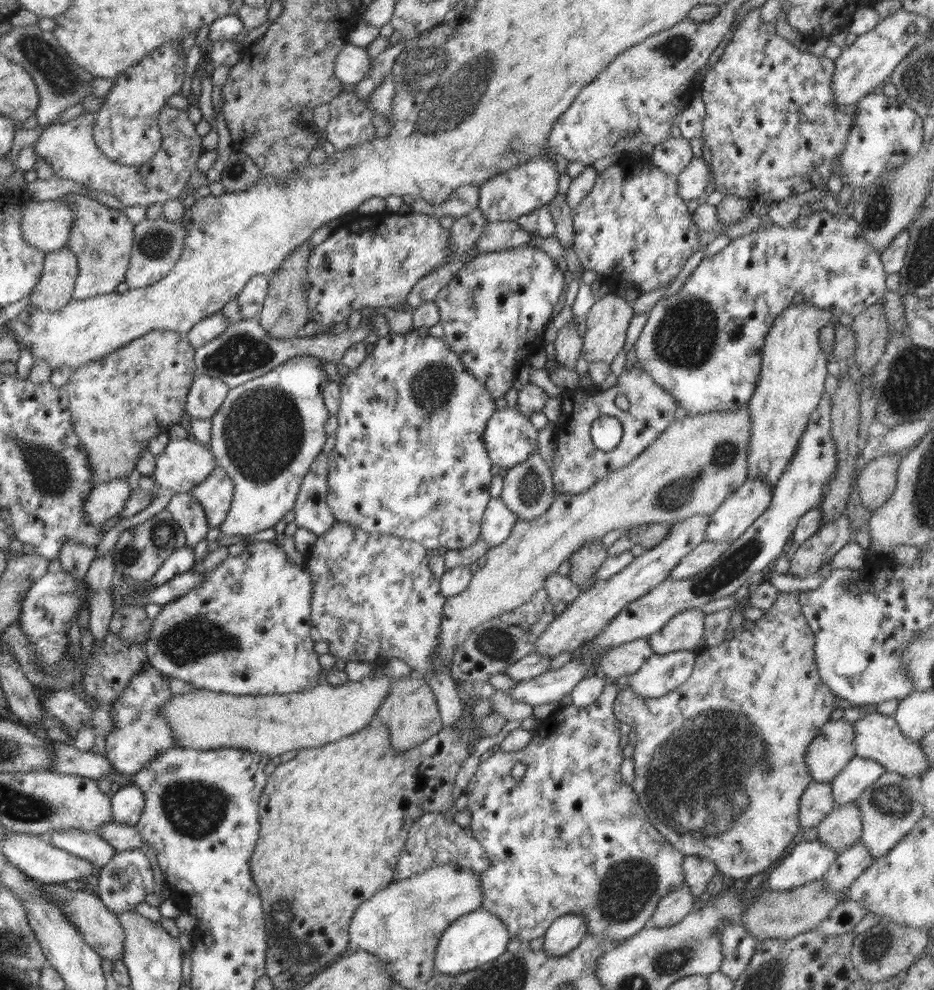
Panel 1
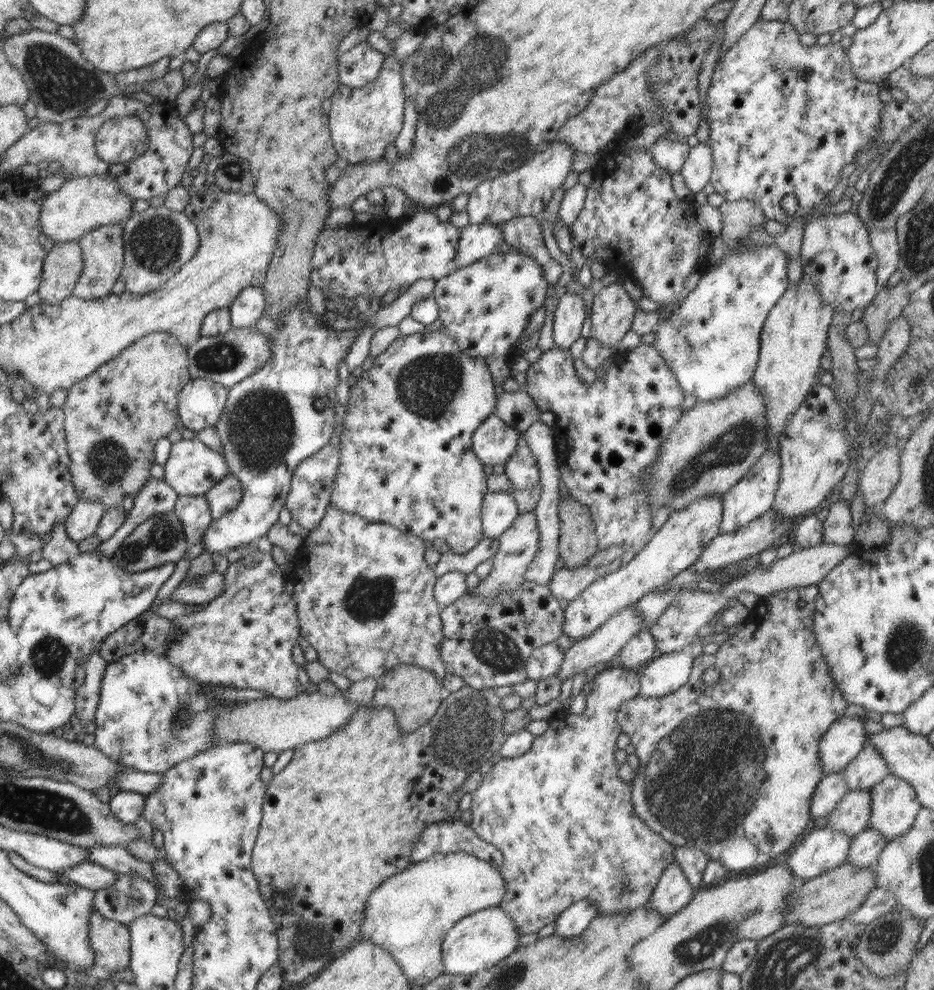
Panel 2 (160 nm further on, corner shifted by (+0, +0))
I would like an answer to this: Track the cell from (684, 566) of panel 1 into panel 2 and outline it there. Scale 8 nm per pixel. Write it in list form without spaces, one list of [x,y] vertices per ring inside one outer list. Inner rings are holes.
[[[768,510],[766,514],[760,516],[756,520],[752,520],[750,524],[742,525],[731,533],[719,533],[716,538],[705,548],[705,551],[697,558],[697,561],[692,564],[688,570],[695,572],[713,572],[717,568],[723,568],[749,558],[762,552],[765,548],[771,547],[780,536],[784,536],[787,530],[792,530],[797,521],[793,522],[780,522],[774,510]]]

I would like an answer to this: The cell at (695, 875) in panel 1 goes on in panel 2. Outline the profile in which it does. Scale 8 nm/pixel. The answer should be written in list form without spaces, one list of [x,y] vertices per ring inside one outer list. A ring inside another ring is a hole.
[[[674,846],[675,863],[686,875],[686,879],[694,892],[702,889],[704,870],[710,858],[699,848],[689,846]]]

